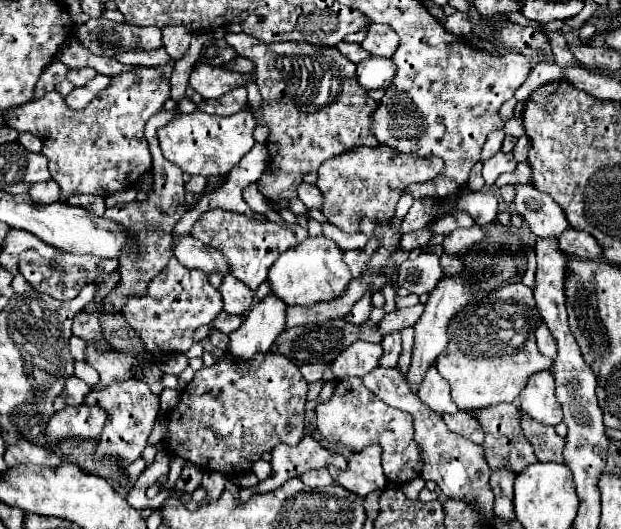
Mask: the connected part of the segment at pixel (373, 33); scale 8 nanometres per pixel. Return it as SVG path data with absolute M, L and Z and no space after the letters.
M373 23L369 27L367 37L361 43L365 51L369 51L371 55L379 55L379 57L393 57L397 45L399 45L397 33L391 27L379 25L379 23Z

